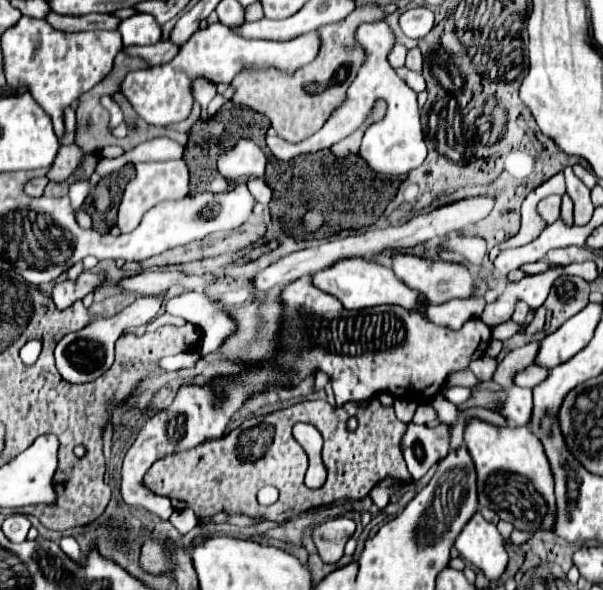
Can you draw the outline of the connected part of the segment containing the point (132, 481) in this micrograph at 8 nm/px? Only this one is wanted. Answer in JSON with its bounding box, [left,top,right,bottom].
[120,361,278,521]

